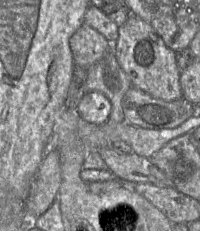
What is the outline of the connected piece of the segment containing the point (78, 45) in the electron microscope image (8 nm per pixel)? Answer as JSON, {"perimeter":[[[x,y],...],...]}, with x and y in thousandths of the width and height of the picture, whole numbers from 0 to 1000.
{"perimeter":[[[430,100],[355,156],[345,195],[370,273],[420,299],[440,299],[560,221],[560,186]]]}

